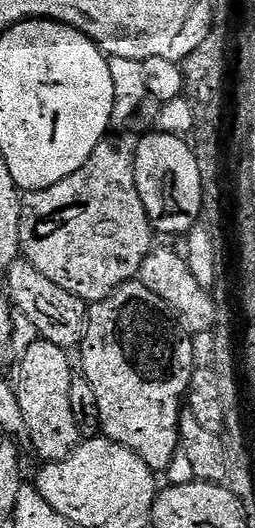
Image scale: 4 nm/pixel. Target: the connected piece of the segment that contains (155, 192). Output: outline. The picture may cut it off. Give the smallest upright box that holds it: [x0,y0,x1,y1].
[134,129,204,237]

